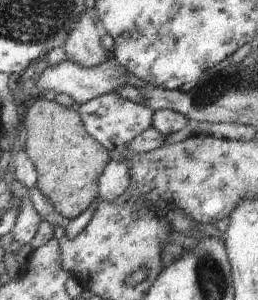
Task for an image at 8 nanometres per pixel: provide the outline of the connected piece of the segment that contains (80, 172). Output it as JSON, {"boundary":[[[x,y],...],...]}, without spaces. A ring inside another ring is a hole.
{"boundary":[[[36,99],[28,110],[23,110],[26,118],[22,119],[23,146],[27,148],[27,155],[33,162],[37,172],[37,188],[50,199],[54,208],[68,220],[80,216],[94,199],[99,196],[99,178],[105,166],[111,160],[108,149],[88,134],[80,115],[74,109],[65,107],[55,100]]]}

